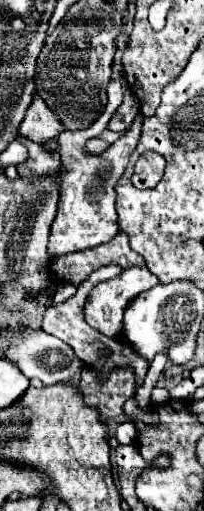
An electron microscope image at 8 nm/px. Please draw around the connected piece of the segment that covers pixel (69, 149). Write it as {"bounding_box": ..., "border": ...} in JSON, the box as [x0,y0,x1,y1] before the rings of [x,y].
{"bounding_box":[49,77,143,257],"border":[[[121,77],[115,79],[107,85],[107,97],[109,103],[103,111],[103,115],[89,127],[89,129],[81,129],[81,131],[63,132],[57,137],[59,143],[58,152],[61,153],[61,161],[63,161],[63,171],[61,171],[61,183],[59,189],[63,191],[63,197],[59,199],[57,205],[57,217],[55,223],[51,225],[51,237],[49,237],[49,257],[59,257],[59,255],[67,255],[73,251],[83,251],[83,249],[91,249],[97,247],[101,243],[111,241],[117,233],[117,213],[115,213],[115,185],[121,179],[131,153],[137,147],[137,141],[141,137],[141,125],[143,125],[143,113],[139,113],[133,121],[133,125],[125,131],[125,135],[121,139],[117,139],[115,143],[111,143],[101,155],[93,155],[85,151],[85,143],[91,137],[99,137],[105,129],[107,123],[111,121],[113,113],[117,111],[117,107],[121,105],[123,93],[129,89],[129,83]]]}

